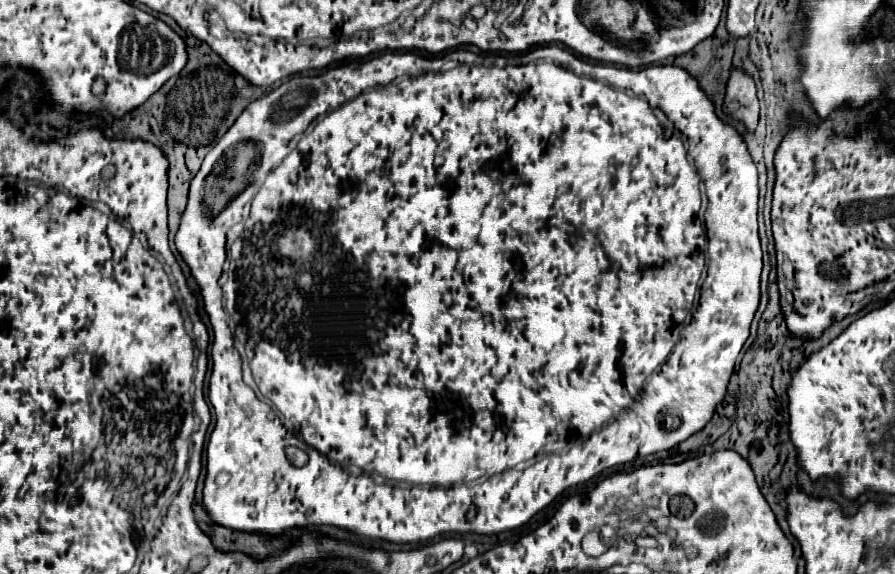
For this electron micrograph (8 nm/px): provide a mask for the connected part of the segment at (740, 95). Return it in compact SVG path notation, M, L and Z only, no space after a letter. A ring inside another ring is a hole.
M732 68L730 80L726 86L724 110L734 118L742 120L750 132L756 130L758 124L758 96L756 84L750 74L740 68Z

